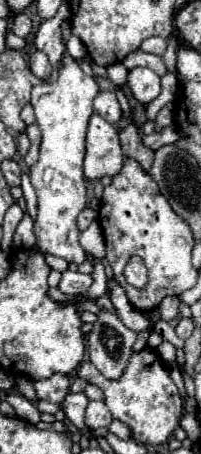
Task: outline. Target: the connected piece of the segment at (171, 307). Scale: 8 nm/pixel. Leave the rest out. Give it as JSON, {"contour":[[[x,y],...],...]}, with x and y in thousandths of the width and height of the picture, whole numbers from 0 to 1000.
{"contour":[[[871,652],[821,656],[821,661],[791,670],[791,687],[801,687],[801,700],[811,700],[811,705],[881,705],[881,700],[900,700],[900,696],[891,696],[891,661],[881,661]]]}

